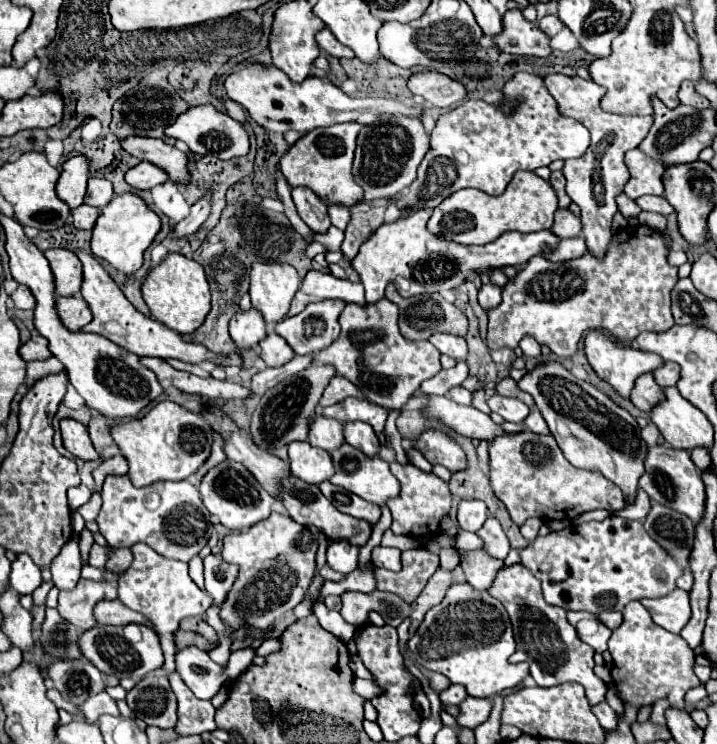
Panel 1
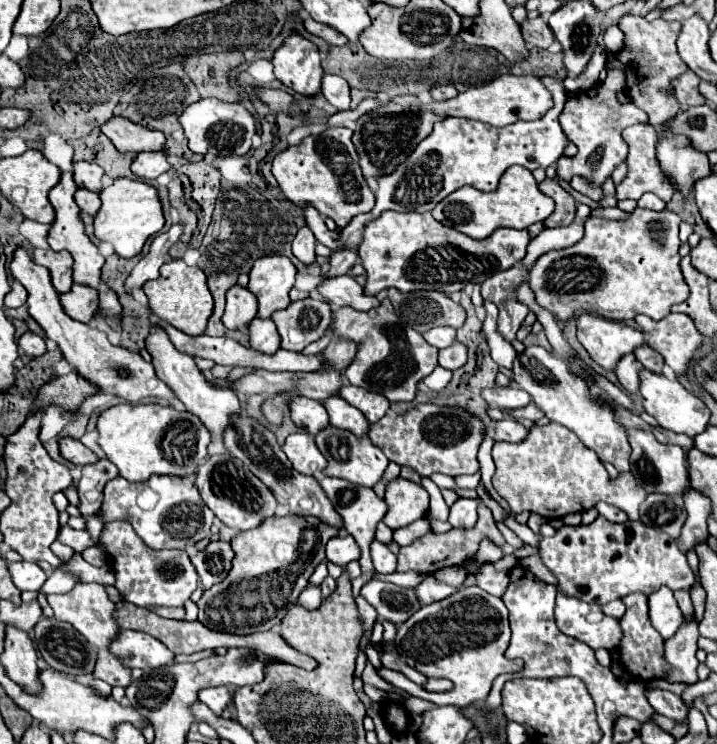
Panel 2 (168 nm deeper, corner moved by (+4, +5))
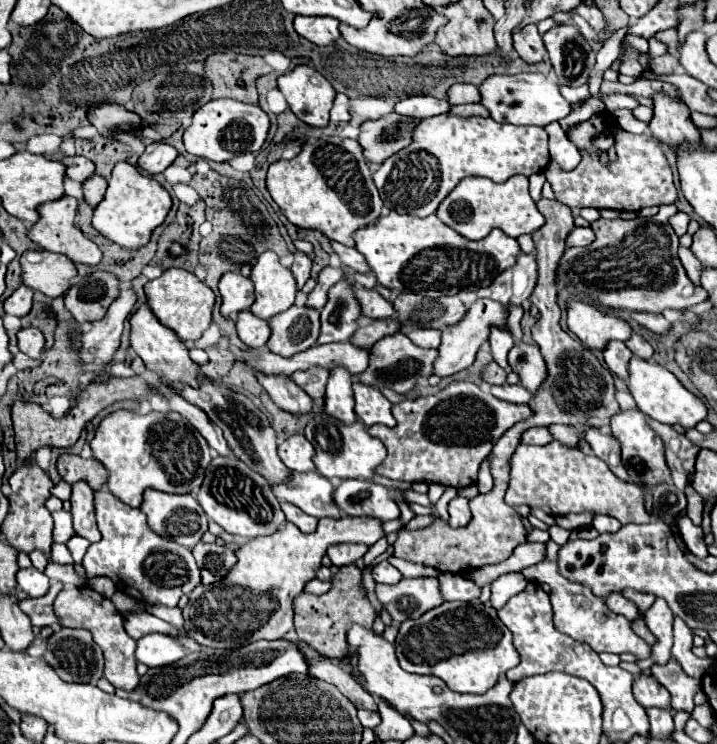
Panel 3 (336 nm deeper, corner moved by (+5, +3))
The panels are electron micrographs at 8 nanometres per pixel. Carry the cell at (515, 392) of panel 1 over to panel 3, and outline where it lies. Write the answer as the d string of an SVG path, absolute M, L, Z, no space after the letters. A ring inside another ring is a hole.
M496 362L488 364L488 384L504 384L507 378L506 370L502 370Z

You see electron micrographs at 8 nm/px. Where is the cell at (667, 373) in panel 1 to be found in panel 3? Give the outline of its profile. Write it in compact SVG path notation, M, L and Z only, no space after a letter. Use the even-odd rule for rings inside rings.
M634 334L634 336L626 342L626 346L632 350L634 356L638 356L638 358L642 358L642 360L650 360L652 354L654 354L654 348L652 348L642 336L638 336L638 334Z

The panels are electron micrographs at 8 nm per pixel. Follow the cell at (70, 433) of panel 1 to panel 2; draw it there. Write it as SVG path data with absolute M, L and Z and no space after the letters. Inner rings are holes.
M61 438L61 442L59 442L59 452L61 452L61 456L65 458L65 460L69 460L69 462L73 462L73 464L81 464L81 466L85 466L85 464L95 464L99 458L87 448L87 446L83 446L79 440L75 440L75 438Z

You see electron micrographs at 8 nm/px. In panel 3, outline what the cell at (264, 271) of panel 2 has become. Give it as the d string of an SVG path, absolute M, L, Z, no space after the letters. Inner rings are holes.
M274 252L260 254L252 268L250 280L256 288L256 300L252 312L258 318L270 320L274 314L288 310L296 298L296 280L288 268L284 268Z

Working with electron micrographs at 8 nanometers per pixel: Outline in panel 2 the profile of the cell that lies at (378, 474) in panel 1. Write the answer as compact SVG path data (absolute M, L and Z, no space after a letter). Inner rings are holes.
M325 426L323 430L317 432L315 436L315 444L319 448L319 452L325 456L327 460L327 466L323 470L325 476L333 476L333 478L343 478L343 480L349 480L353 484L359 484L359 486L375 486L385 468L387 468L387 458L385 454L381 452L381 448L377 448L369 436L361 436L361 438L355 438L355 434L351 434L349 430L341 430L341 428L335 428L335 426Z

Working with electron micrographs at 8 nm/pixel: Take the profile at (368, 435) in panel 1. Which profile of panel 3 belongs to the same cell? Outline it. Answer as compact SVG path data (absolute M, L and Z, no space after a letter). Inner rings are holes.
M334 368L330 372L324 410L328 416L332 416L344 424L354 424L358 420L358 416L354 412L354 396L352 396L350 386L352 386L352 376L348 370Z

